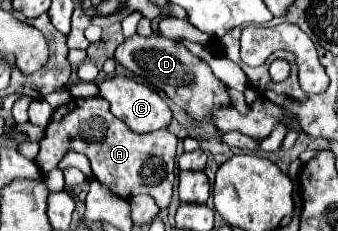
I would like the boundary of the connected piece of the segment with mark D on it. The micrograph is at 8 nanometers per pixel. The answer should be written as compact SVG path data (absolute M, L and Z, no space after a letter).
M135 34L127 38L121 46L117 46L115 60L121 66L125 66L131 74L145 80L149 86L165 92L175 104L185 108L195 120L211 122L209 118L211 110L221 104L229 104L229 94L225 90L225 84L215 78L209 64L193 56L183 44L171 38L161 38L161 34L151 34L151 36Z

